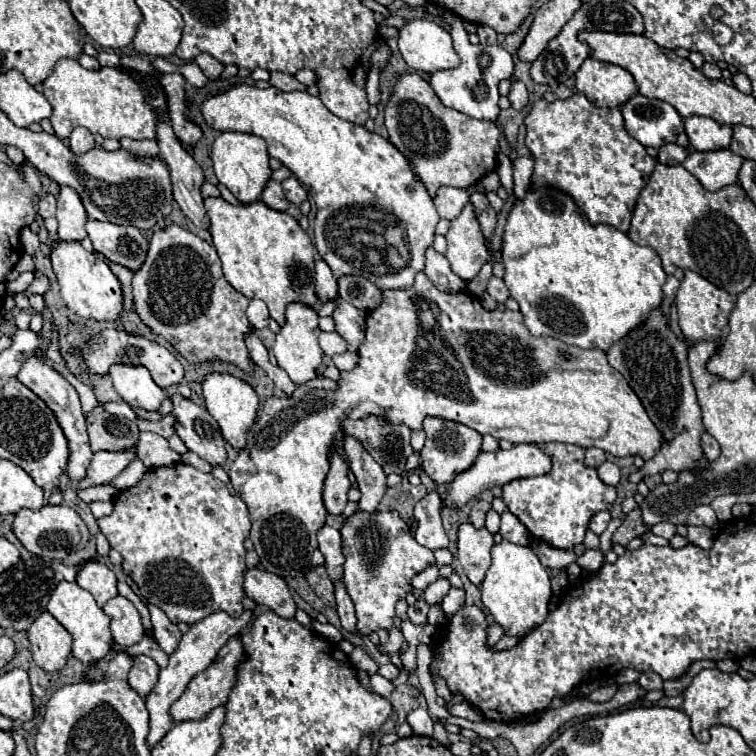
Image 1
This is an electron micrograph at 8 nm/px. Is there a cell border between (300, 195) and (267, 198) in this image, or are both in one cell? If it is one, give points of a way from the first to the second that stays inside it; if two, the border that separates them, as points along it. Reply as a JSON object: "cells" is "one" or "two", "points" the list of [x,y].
{"cells":"two","points":[[281,183],[282,188],[284,189],[285,197],[288,199],[289,203]]}

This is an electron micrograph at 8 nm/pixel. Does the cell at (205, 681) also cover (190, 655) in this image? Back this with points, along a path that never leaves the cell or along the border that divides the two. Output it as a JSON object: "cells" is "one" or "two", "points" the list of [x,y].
{"cells":"two","points":[[173,704],[186,691],[188,682],[196,674],[203,672],[212,664],[218,655],[218,650],[228,641]]}

